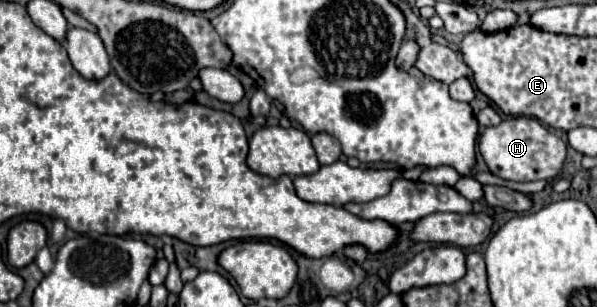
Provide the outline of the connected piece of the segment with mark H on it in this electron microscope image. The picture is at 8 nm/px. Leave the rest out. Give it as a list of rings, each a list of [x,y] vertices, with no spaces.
[[[505,117],[497,127],[487,127],[479,135],[479,153],[489,171],[507,181],[537,181],[553,179],[567,155],[565,143],[545,129],[533,117]]]

